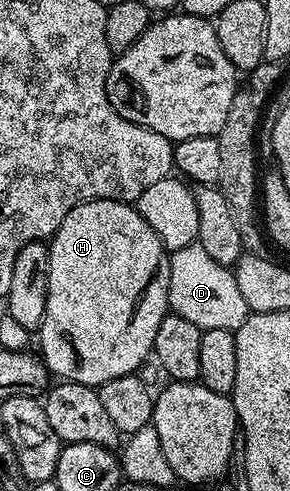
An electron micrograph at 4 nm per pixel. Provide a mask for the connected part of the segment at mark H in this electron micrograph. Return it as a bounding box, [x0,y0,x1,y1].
[37,200,171,389]

